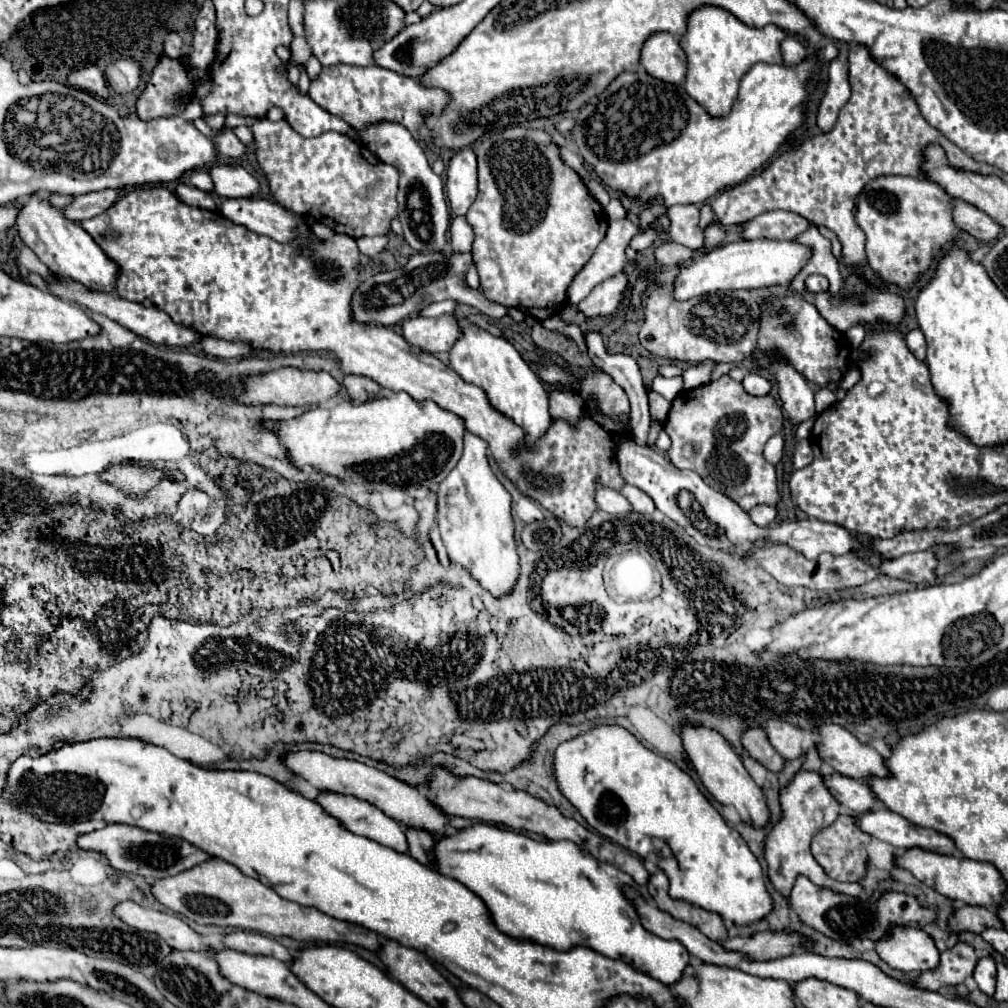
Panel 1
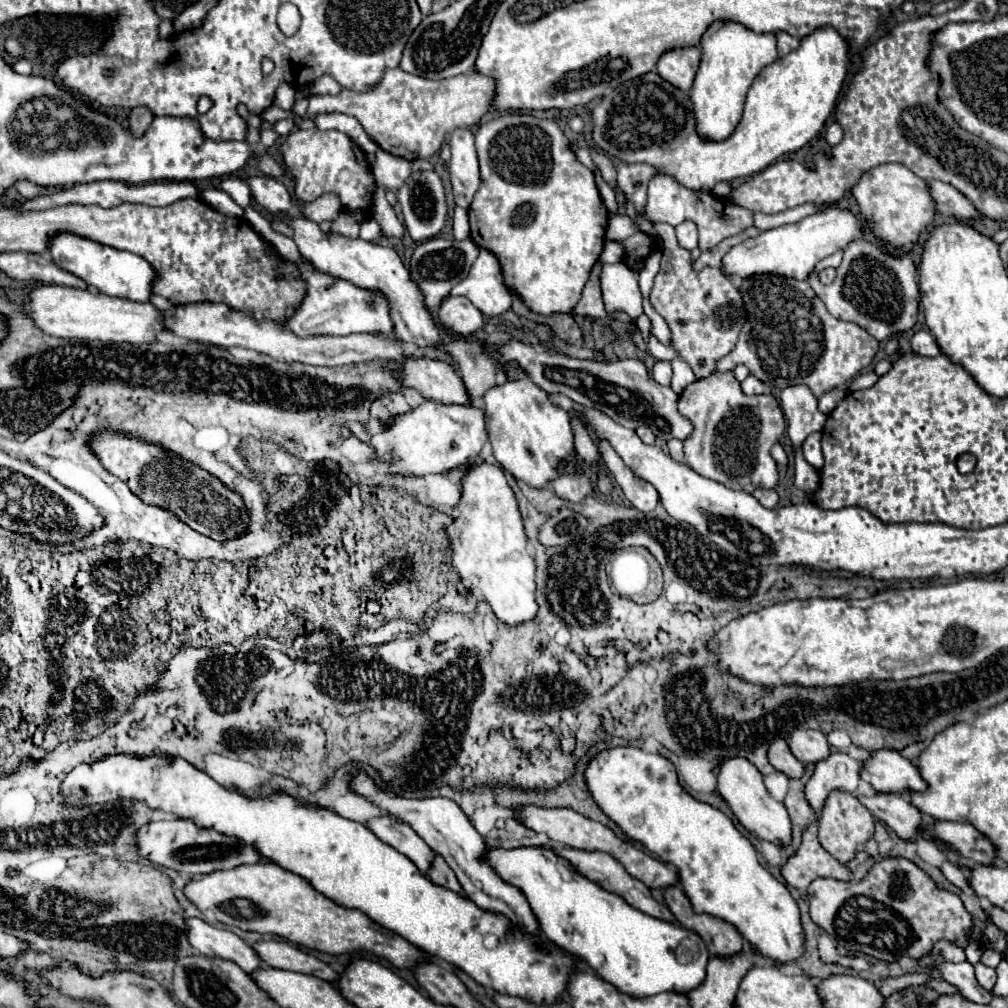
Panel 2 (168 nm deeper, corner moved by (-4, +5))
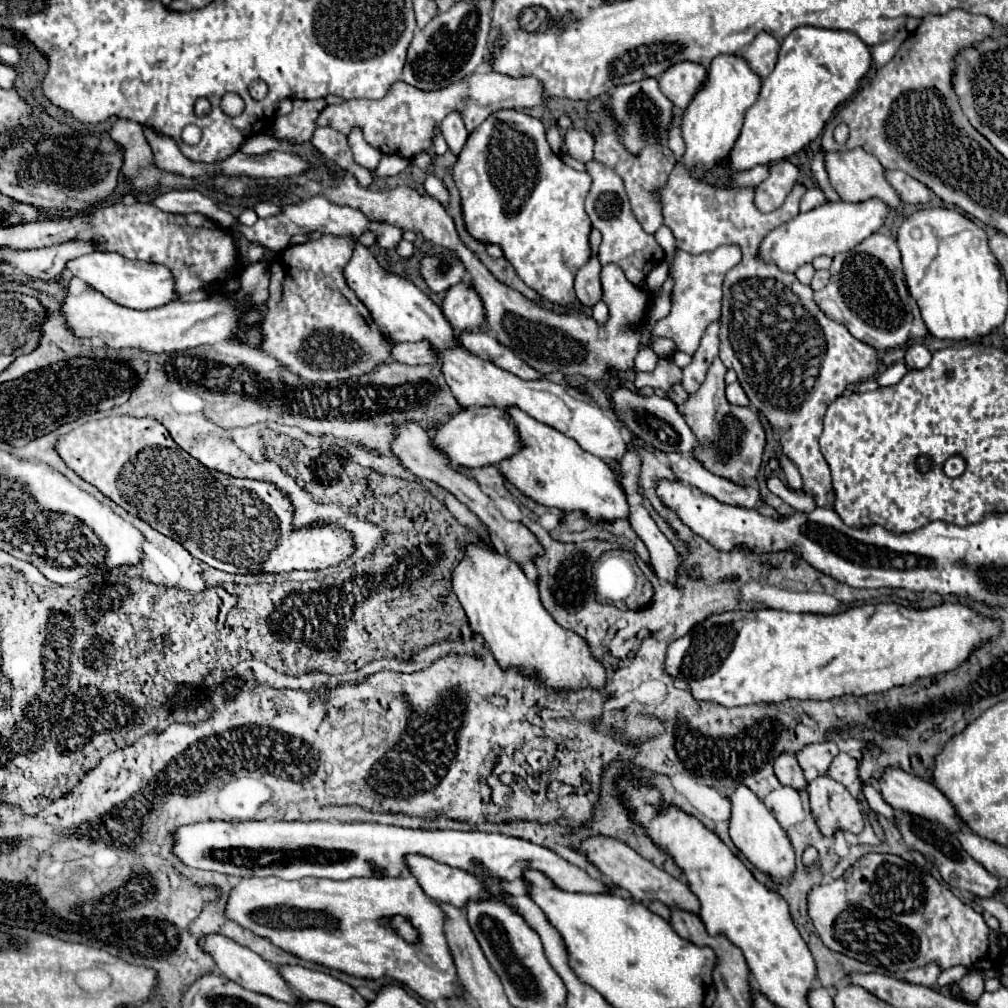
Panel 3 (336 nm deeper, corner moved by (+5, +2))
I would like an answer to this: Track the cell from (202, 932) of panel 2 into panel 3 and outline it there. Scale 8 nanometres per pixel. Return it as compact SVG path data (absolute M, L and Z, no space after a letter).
M208 933L208 935L200 937L200 939L198 939L198 947L200 947L206 955L212 957L212 961L214 961L216 967L218 967L218 971L220 971L224 977L236 981L236 983L242 985L244 989L256 991L256 993L262 993L262 995L268 995L268 997L272 997L272 999L278 999L278 1001L284 1001L284 1003L290 1003L290 1005L298 1005L300 997L298 997L298 995L288 987L288 983L278 975L276 967L270 965L270 963L266 963L260 955L256 955L256 953L250 951L248 947L242 947L242 945L238 945L234 939L230 939L230 937L226 937L226 935L220 935L220 933Z

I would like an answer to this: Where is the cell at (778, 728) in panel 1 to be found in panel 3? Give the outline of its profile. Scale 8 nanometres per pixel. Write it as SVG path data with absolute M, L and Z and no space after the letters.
M832 741L812 743L812 745L802 747L796 753L796 759L798 759L798 763L806 775L806 781L812 781L812 779L824 775L836 753L838 753L838 747Z

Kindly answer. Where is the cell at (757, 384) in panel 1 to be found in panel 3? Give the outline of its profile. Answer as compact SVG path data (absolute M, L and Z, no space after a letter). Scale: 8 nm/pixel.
M732 383L726 387L726 397L732 405L750 405L750 399L746 397L744 389L740 387L740 383Z

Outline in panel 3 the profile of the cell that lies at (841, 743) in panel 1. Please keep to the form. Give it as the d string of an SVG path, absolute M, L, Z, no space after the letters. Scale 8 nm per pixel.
M886 767L882 777L880 777L880 781L878 781L878 785L880 785L880 793L882 793L884 801L888 805L892 805L896 811L908 811L908 813L914 813L914 815L920 815L920 817L926 817L926 819L932 819L932 821L940 821L952 831L958 831L962 827L962 823L956 817L954 807L950 805L950 801L932 783L928 783L924 779L918 779L916 775L906 773L904 769Z

